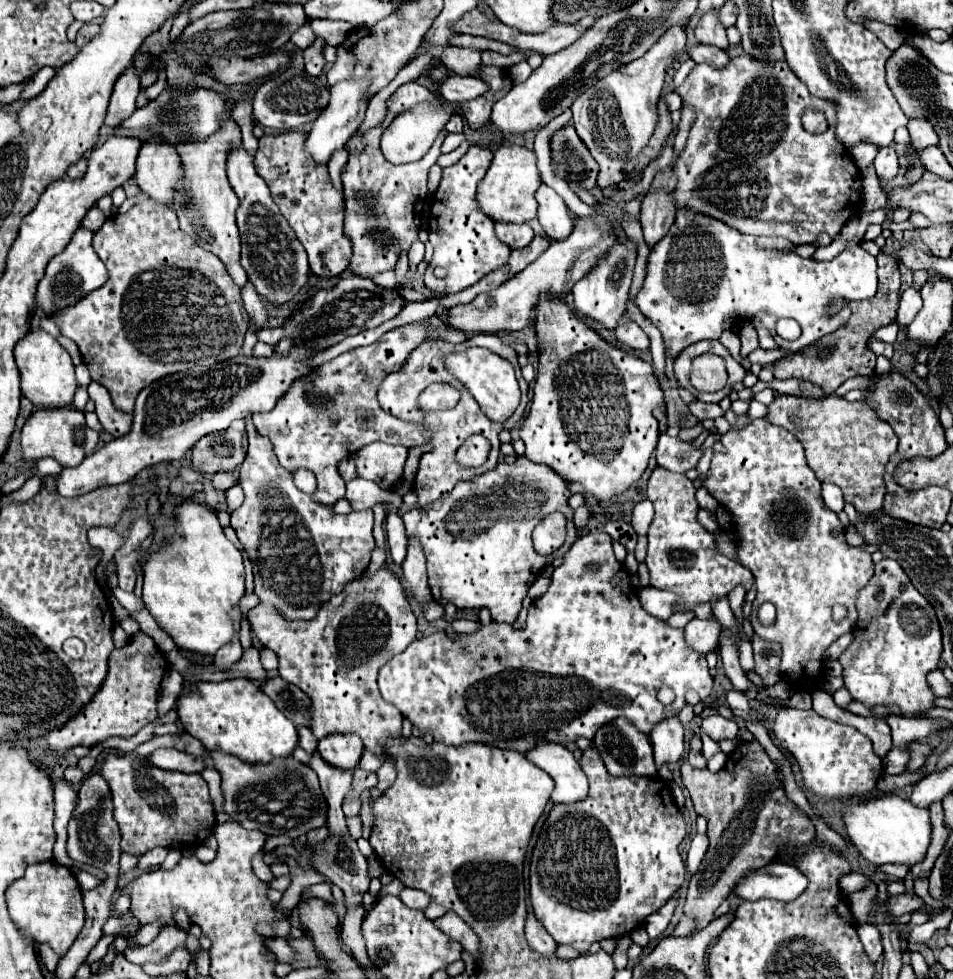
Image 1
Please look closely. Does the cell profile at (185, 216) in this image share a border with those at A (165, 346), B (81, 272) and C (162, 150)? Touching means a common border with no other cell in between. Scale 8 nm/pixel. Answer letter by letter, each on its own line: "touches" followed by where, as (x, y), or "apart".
A: touches (203, 247)
B: apart
C: touches (181, 170)

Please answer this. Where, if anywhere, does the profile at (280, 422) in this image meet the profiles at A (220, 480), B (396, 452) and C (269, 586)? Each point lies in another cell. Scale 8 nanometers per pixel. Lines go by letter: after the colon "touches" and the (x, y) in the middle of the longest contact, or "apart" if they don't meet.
A: apart
B: touches (388, 443)
C: touches (271, 444)

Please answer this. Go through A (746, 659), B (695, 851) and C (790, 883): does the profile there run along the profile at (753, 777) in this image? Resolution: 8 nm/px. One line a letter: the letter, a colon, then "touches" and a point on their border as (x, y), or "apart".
A: apart
B: touches (705, 854)
C: touches (750, 872)

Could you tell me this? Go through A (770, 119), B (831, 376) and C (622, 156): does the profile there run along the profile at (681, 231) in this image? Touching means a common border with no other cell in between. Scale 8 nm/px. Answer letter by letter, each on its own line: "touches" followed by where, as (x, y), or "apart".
A: touches (718, 219)
B: touches (850, 310)
C: apart

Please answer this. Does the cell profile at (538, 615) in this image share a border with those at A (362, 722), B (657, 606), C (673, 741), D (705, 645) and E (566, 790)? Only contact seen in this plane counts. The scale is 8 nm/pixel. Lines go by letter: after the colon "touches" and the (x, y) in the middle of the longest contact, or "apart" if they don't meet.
A: touches (378, 684)
B: touches (647, 611)
C: touches (662, 721)
D: touches (689, 645)
E: touches (545, 741)

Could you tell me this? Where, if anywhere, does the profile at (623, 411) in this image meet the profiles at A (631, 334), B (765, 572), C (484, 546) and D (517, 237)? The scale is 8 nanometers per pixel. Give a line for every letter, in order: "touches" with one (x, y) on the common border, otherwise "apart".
A: touches (627, 348)
B: apart
C: touches (549, 466)
D: apart

